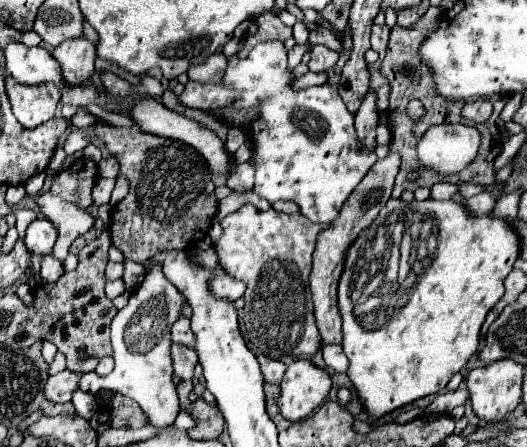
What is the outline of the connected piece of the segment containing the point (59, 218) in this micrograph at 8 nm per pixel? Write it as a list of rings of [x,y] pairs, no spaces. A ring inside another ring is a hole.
[[[37,173],[33,177],[29,177],[23,187],[27,197],[31,197],[45,219],[49,219],[53,223],[53,227],[57,229],[57,241],[53,247],[53,255],[59,261],[65,261],[71,243],[87,233],[93,225],[95,225],[95,217],[87,211],[77,207],[77,203],[69,203],[65,199],[61,199],[59,195],[53,195],[51,191],[41,191],[43,189],[43,181],[45,181],[45,173]]]

